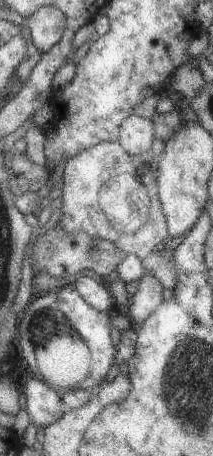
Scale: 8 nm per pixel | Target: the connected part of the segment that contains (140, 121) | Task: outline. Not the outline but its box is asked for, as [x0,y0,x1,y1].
[119,116,155,156]

